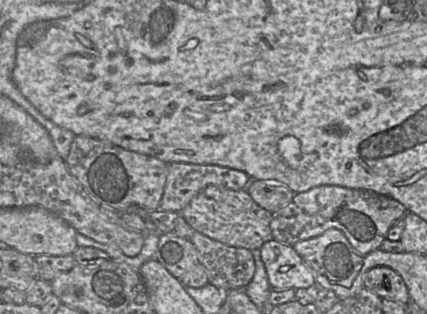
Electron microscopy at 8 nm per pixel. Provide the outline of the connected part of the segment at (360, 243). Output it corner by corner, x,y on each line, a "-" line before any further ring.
321,185
296,193
286,207
272,213
270,229
273,240
292,246
335,228
340,230
354,250
364,257
380,248
390,226
402,219
406,213
407,209
402,203
373,191

